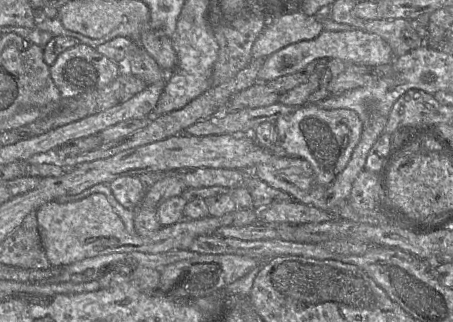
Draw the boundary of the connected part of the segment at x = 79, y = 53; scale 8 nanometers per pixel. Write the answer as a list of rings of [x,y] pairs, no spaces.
[[[82,42],[60,53],[50,75],[62,98],[101,89],[122,72],[122,66]]]

